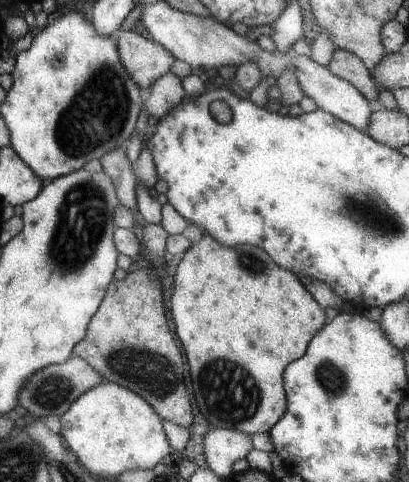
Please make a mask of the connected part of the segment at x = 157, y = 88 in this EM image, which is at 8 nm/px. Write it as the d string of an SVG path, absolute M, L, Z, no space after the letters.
M168 72L150 86L150 97L144 105L153 121L157 122L172 112L186 96L182 80L176 74Z

